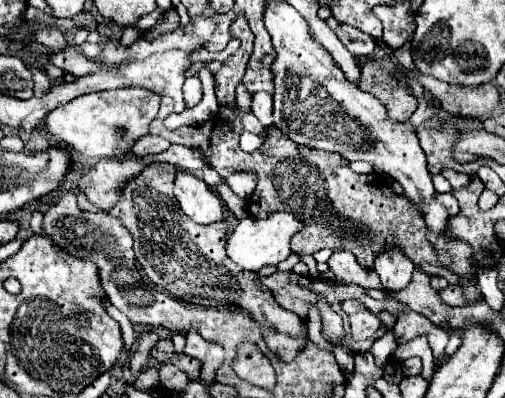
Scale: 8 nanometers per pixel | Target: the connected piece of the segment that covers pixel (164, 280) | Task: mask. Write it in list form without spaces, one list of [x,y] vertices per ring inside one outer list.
[[[170,163],[148,165],[142,173],[138,173],[138,177],[134,177],[134,181],[130,181],[130,185],[126,185],[126,189],[122,189],[122,197],[118,199],[118,205],[114,205],[114,209],[110,209],[110,213],[116,215],[134,235],[136,259],[138,259],[144,275],[148,277],[148,281],[154,283],[158,289],[164,289],[166,293],[170,293],[186,303],[194,303],[194,305],[202,305],[202,307],[222,307],[222,303],[238,305],[242,311],[248,313],[250,319],[254,319],[258,323],[262,339],[266,341],[266,345],[272,353],[276,353],[286,363],[296,359],[308,341],[304,321],[298,315],[282,309],[274,301],[272,293],[260,283],[256,273],[240,269],[234,261],[230,261],[226,257],[224,245],[228,239],[228,223],[198,225],[194,221],[190,221],[190,217],[186,217],[182,213],[182,209],[178,209],[178,201],[174,201],[174,177],[176,177],[176,169]]]

